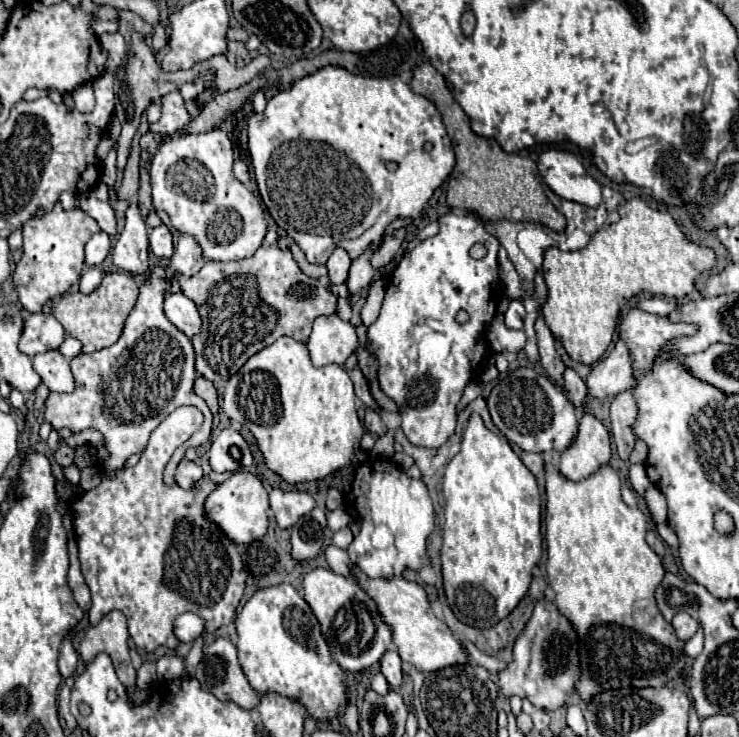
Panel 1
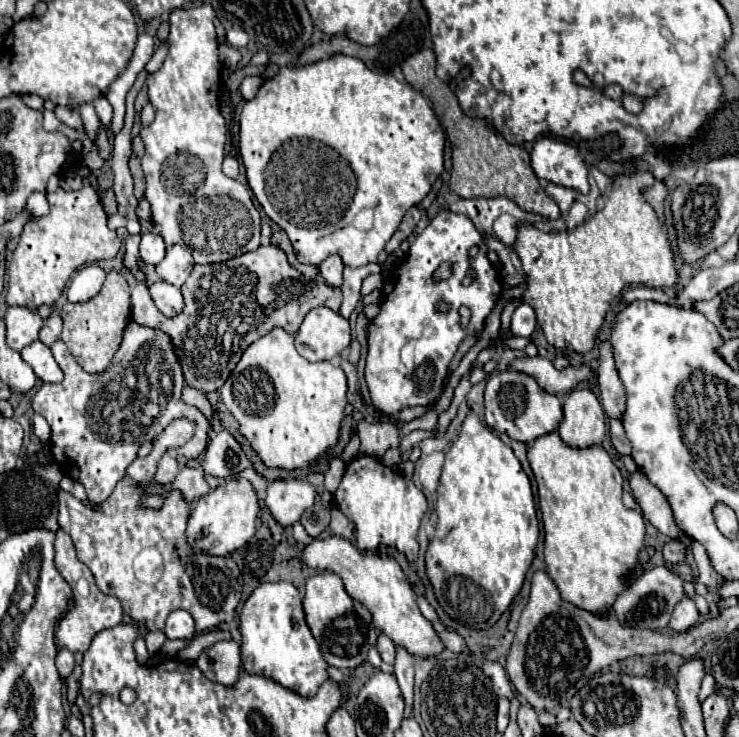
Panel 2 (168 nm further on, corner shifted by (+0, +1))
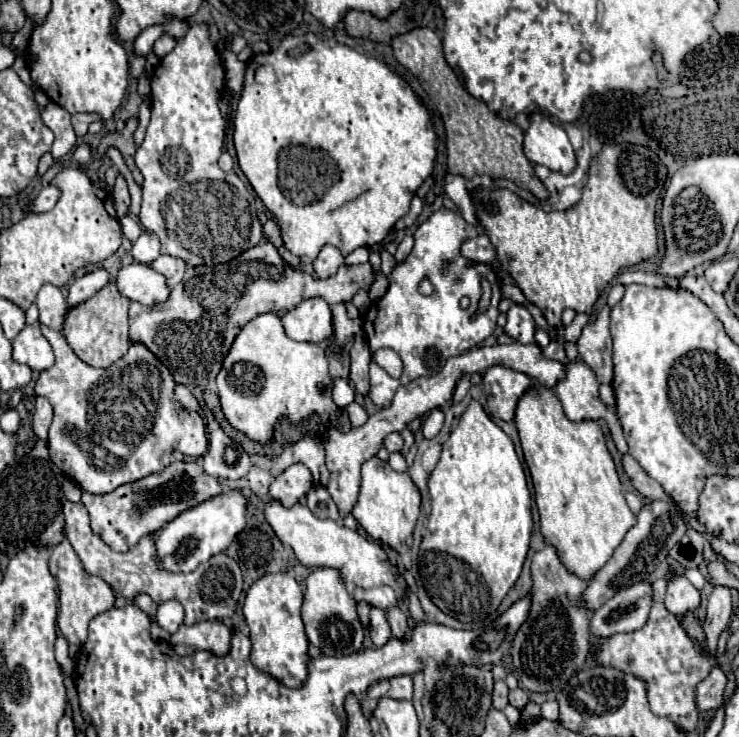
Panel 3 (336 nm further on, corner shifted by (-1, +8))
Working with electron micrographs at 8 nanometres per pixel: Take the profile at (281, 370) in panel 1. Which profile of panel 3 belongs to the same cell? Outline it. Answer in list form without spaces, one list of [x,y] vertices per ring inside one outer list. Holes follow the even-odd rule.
[[[258,314],[240,328],[216,376],[218,398],[226,420],[260,444],[272,438],[278,420],[296,424],[310,414],[318,414],[328,428],[334,428],[338,406],[328,392],[318,392],[328,382],[330,372],[324,350],[318,344],[288,338],[276,314]]]

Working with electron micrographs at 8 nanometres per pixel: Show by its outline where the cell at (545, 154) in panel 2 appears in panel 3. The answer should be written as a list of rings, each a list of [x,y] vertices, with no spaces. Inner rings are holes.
[[[532,114],[530,116],[530,126],[524,132],[524,154],[532,164],[542,164],[554,172],[562,172],[562,174],[570,174],[576,166],[576,154],[574,148],[564,132],[564,128],[560,124],[554,124],[550,118],[542,116],[542,114]]]

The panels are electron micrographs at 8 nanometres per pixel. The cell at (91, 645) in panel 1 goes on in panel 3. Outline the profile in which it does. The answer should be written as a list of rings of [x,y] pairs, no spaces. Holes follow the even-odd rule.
[[[66,538],[52,548],[50,574],[58,582],[58,594],[60,594],[58,628],[70,644],[82,646],[86,642],[86,636],[88,636],[88,622],[96,614],[102,614],[104,610],[110,610],[114,606],[114,592],[102,578],[92,576],[82,568],[82,562],[80,562],[78,554],[74,552],[74,548],[70,546],[70,542]]]

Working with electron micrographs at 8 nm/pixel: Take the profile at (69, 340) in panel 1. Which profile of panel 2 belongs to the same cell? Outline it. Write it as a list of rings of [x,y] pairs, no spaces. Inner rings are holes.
[[[55,313],[53,317],[45,319],[45,325],[43,325],[41,333],[39,333],[39,339],[41,339],[41,343],[45,343],[47,347],[51,347],[51,345],[61,337],[61,331],[63,331],[63,323],[61,323],[59,313]]]

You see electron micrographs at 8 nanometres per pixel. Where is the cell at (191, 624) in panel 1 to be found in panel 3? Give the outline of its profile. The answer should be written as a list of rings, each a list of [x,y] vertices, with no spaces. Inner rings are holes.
[[[166,600],[162,604],[158,604],[158,612],[156,612],[156,622],[168,630],[170,634],[176,632],[180,628],[180,624],[184,622],[184,608],[180,606],[180,602],[176,600]]]

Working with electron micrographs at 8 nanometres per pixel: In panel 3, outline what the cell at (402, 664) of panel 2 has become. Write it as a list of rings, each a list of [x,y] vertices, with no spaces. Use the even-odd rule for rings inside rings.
[[[392,606],[386,610],[386,618],[388,618],[388,624],[392,628],[394,638],[404,638],[404,634],[408,634],[406,610],[402,610],[400,606]]]

